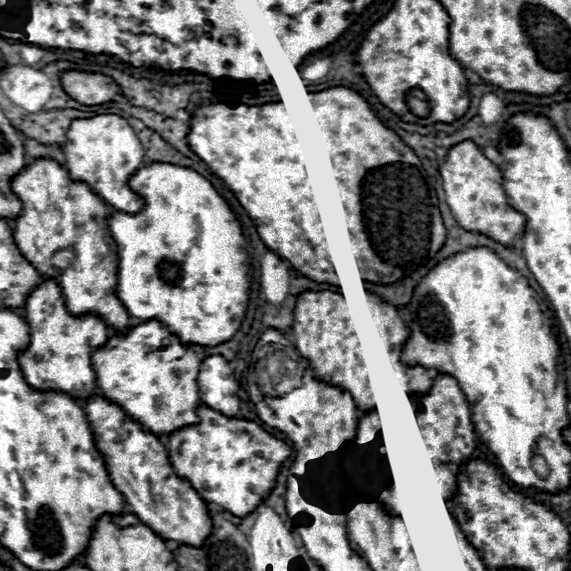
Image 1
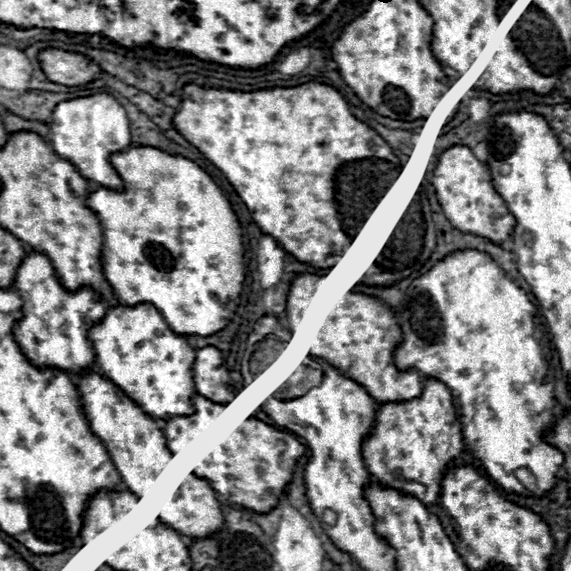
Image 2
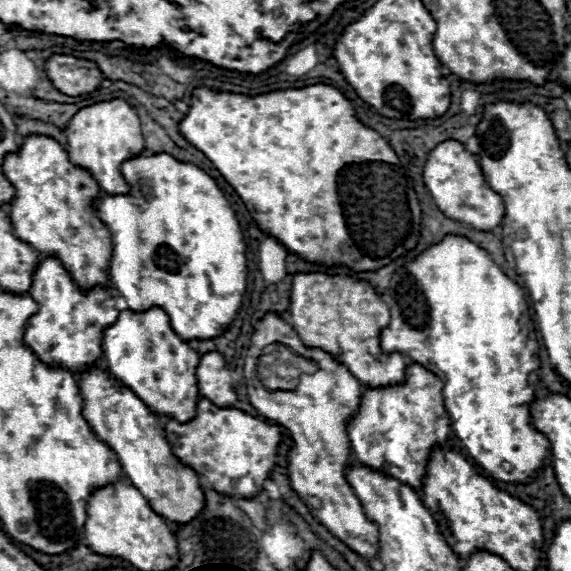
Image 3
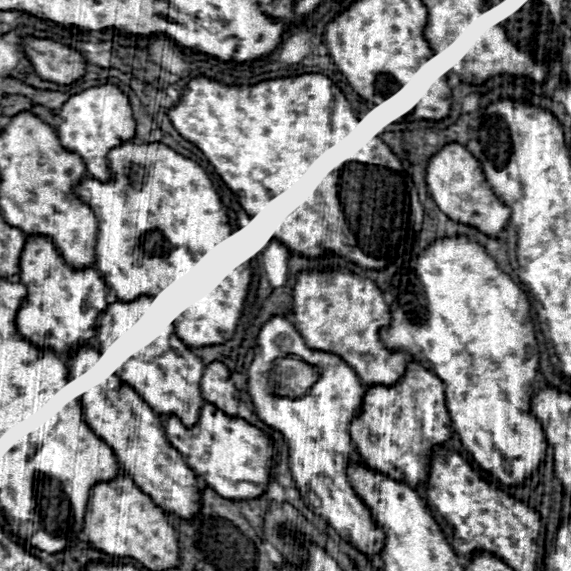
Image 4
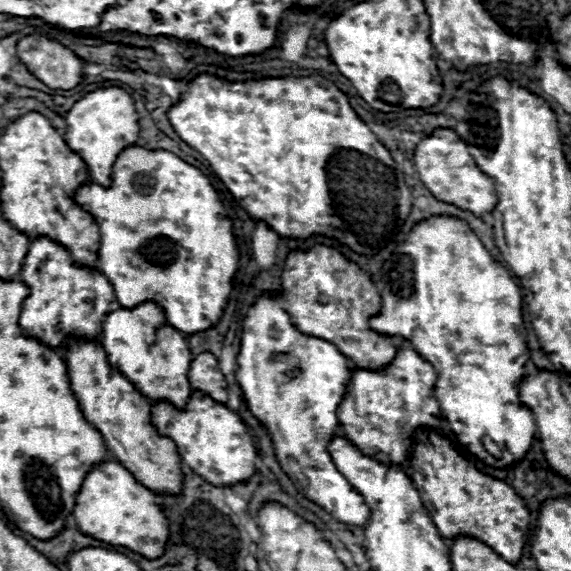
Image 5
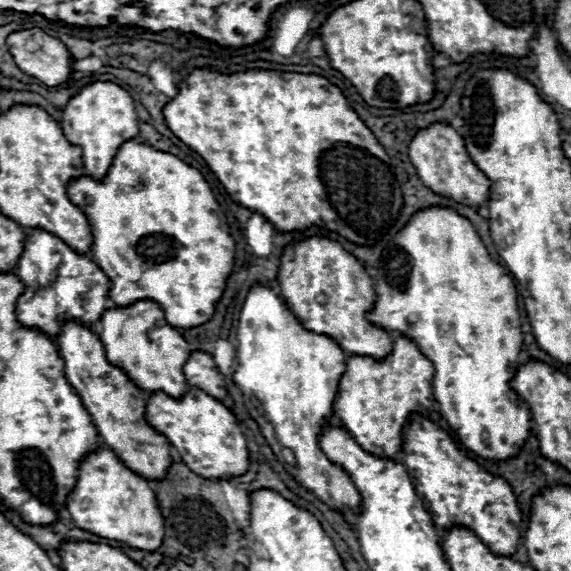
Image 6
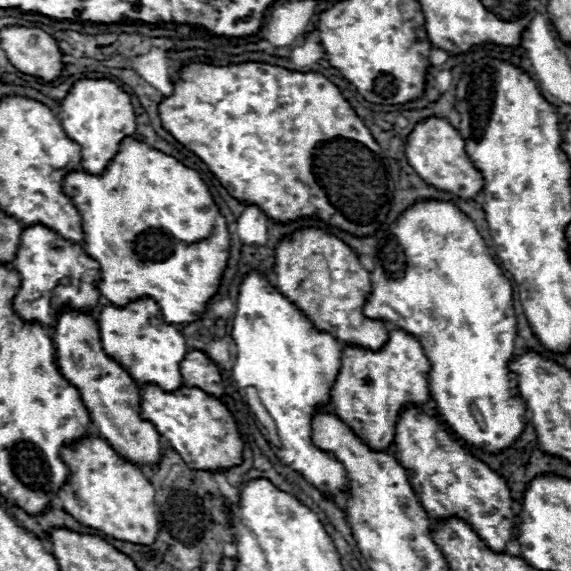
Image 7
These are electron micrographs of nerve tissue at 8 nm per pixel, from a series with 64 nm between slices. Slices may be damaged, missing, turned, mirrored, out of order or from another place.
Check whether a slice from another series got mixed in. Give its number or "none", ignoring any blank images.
none

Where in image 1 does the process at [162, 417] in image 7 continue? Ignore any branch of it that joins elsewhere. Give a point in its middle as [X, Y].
[235, 463]

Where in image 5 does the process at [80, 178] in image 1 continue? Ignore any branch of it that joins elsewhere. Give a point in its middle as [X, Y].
[103, 123]

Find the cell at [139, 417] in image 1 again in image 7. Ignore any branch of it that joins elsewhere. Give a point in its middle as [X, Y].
[151, 351]

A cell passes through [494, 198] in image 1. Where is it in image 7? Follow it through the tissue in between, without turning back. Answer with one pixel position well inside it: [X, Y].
[436, 150]

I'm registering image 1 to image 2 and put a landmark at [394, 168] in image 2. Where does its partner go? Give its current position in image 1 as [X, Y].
[413, 170]

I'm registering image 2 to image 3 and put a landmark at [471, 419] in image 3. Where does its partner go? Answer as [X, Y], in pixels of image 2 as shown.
[480, 426]

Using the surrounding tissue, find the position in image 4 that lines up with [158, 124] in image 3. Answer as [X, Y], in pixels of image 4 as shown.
[152, 117]

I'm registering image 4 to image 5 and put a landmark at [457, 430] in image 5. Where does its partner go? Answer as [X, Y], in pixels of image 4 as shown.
[464, 438]

